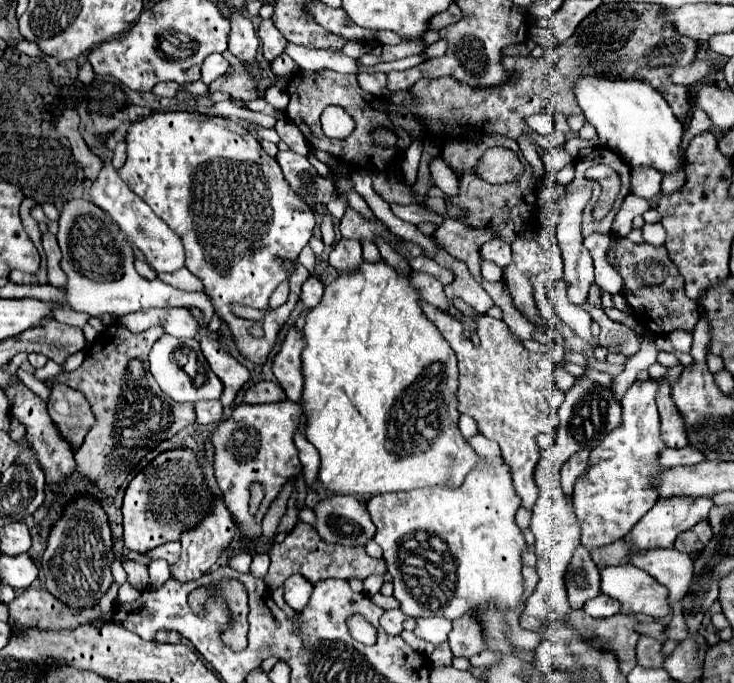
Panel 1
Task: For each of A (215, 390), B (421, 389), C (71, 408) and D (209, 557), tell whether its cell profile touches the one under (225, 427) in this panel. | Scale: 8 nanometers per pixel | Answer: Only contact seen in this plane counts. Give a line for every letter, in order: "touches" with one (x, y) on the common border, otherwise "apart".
A: apart
B: touches (302, 412)
C: apart
D: touches (227, 509)

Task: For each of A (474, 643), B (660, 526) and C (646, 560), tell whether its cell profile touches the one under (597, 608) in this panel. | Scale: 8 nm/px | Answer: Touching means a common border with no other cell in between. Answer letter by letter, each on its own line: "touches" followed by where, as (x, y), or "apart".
A: apart
B: apart
C: apart

